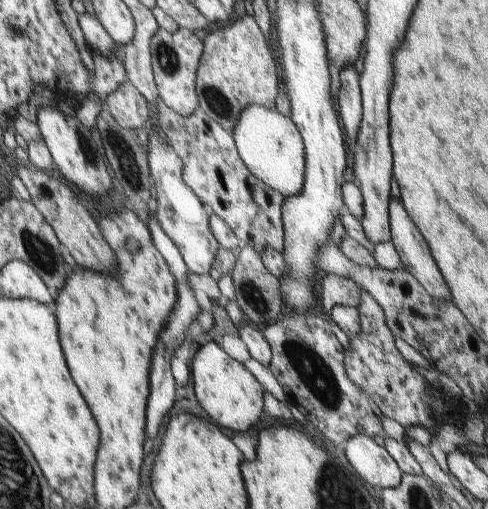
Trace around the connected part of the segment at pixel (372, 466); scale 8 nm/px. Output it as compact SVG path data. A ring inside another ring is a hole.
M364 435L350 437L342 446L346 460L371 487L393 489L401 481L402 472L383 446Z

